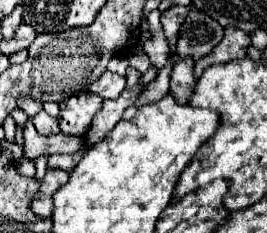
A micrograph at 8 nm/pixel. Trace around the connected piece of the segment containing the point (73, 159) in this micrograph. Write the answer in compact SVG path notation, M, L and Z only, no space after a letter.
M78 152L78 154L54 154L54 156L50 156L48 166L50 168L62 168L62 170L70 172L80 162L80 158L82 158L82 152Z

